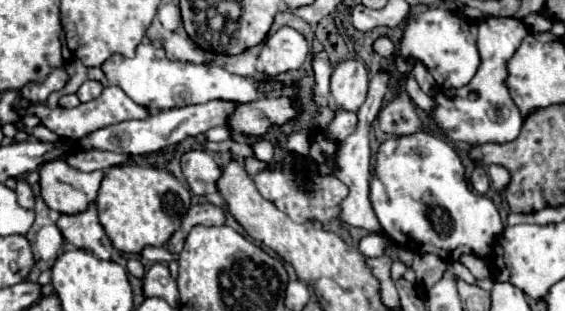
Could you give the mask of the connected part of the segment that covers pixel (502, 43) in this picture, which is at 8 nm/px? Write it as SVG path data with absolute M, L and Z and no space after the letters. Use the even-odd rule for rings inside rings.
M485 17L479 23L479 55L481 55L481 67L477 75L471 79L469 85L463 89L457 89L453 93L437 91L435 101L437 109L433 109L433 119L445 129L449 139L463 141L469 145L487 145L497 143L505 145L519 137L523 119L509 99L509 91L505 87L505 75L507 75L507 61L519 47L521 39L529 33L527 25L513 17ZM469 93L475 93L475 99L469 99Z

